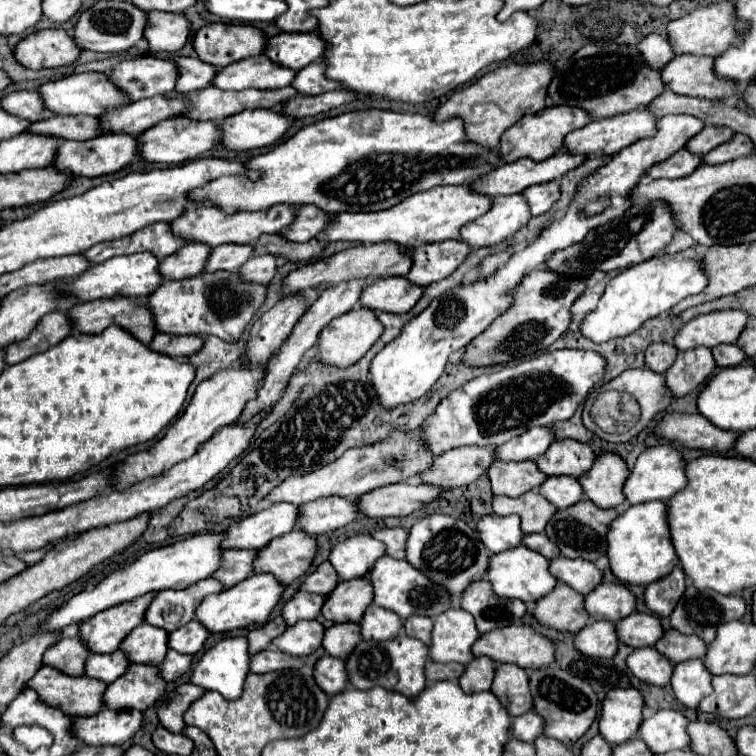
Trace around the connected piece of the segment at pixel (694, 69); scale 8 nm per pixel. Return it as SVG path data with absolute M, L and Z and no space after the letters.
M675 56L661 70L661 80L665 80L665 86L679 96L705 100L731 96L741 98L741 90L737 88L737 84L731 84L729 80L719 80L713 74L713 58L709 56Z

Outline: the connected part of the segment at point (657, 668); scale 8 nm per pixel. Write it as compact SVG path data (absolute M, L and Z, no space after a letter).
M655 648L635 650L627 658L627 666L637 678L653 686L667 686L673 672L671 660L667 656L661 656L661 652L657 652Z

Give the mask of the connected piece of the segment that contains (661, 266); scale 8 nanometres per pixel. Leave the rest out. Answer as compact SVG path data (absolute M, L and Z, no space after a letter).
M693 248L647 260L643 264L637 264L619 272L615 278L609 280L597 308L583 318L583 322L579 324L579 330L585 338L593 342L623 338L635 332L645 320L657 318L669 312L675 304L679 304L687 296L699 294L705 286L707 286L707 276L703 274L701 262L695 258Z

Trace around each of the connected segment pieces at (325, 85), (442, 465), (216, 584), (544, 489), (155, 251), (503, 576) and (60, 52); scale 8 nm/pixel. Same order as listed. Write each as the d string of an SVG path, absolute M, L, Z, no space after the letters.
M313 62L305 66L303 70L299 70L291 86L297 88L299 94L305 94L305 96L323 94L323 92L341 88L337 80L325 80L325 62Z
M461 446L437 456L431 470L421 474L421 482L443 486L445 490L471 484L495 462L495 446Z
M209 578L185 590L159 592L145 614L145 622L153 626L161 626L167 632L173 632L195 618L195 610L205 596L217 594L223 590L227 588L217 578Z
M549 476L541 484L539 492L549 502L553 502L553 506L557 506L561 510L583 500L583 488L581 488L579 480L571 478L571 476Z
M155 222L129 236L123 236L119 240L101 242L101 244L85 250L83 256L91 262L91 266L101 264L115 256L125 256L125 254L135 254L135 252L151 252L157 260L163 260L165 256L177 252L183 244L185 244L183 240L177 240L169 232L167 222Z
M517 546L513 550L495 554L489 562L489 582L493 584L493 590L497 592L497 596L501 598L517 598L523 602L535 602L539 598L543 598L545 594L549 594L549 590L553 590L557 586L557 580L551 576L549 572L549 558L545 558L543 554L529 550L527 546Z
M63 28L33 32L15 48L15 58L31 70L67 66L73 64L79 58L79 54L81 48Z

